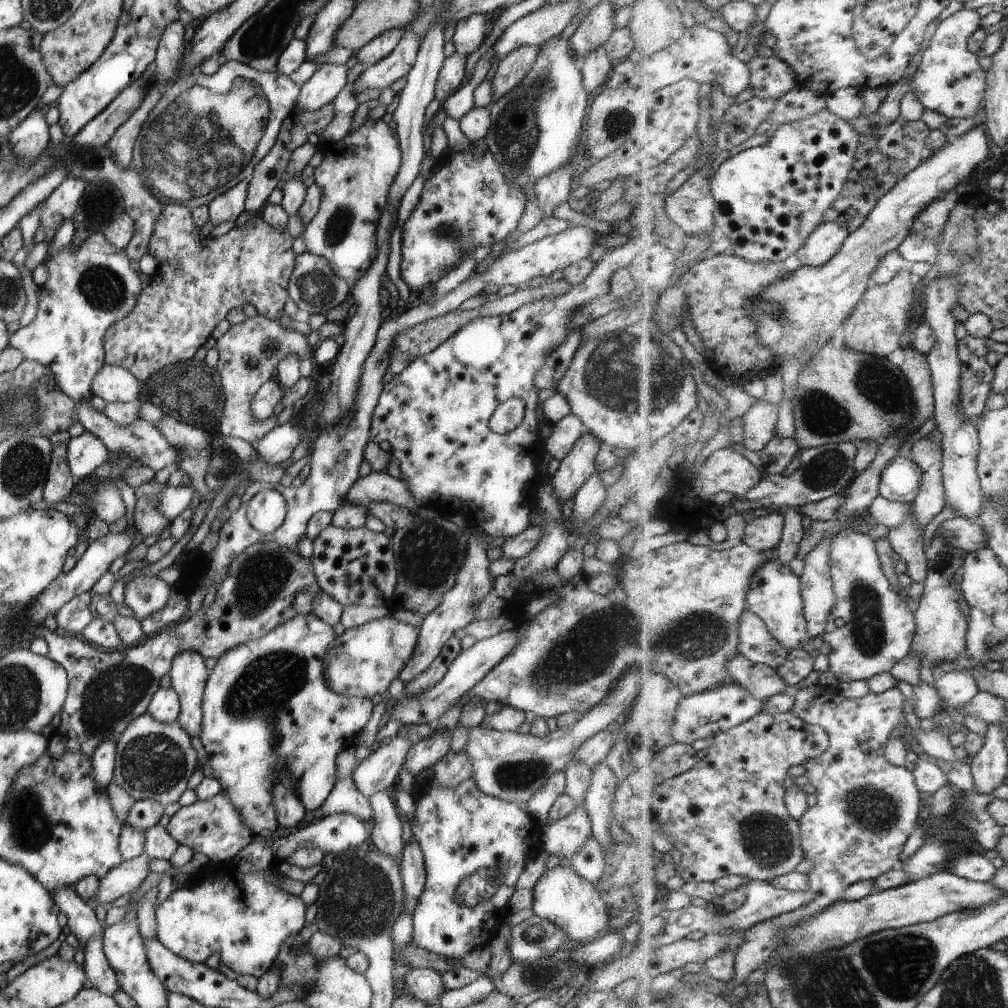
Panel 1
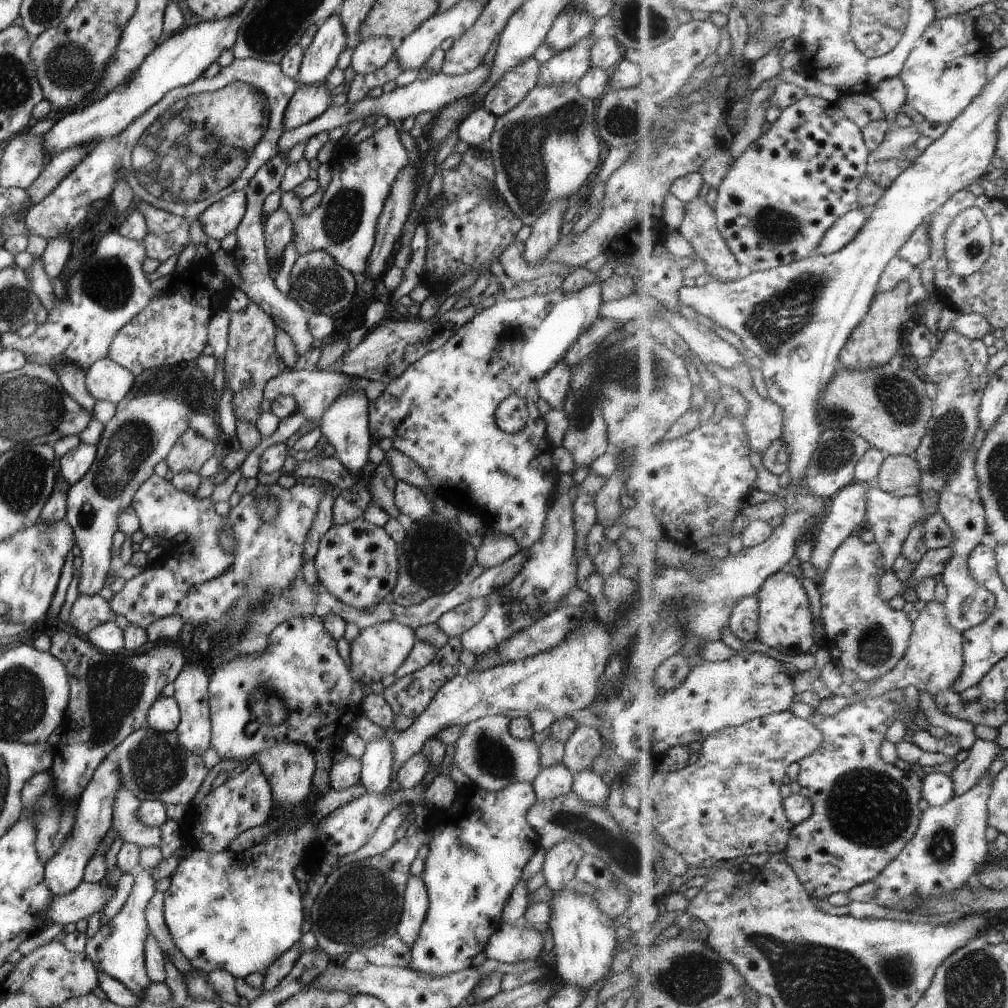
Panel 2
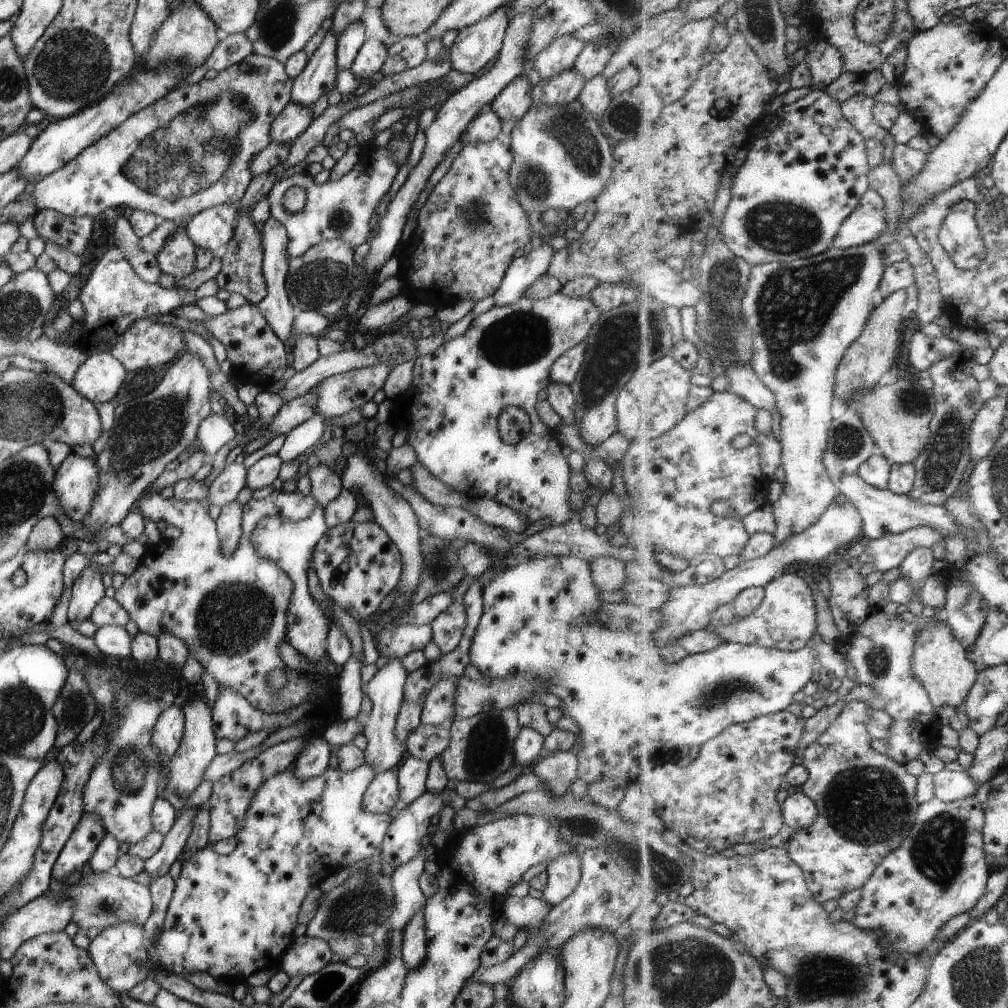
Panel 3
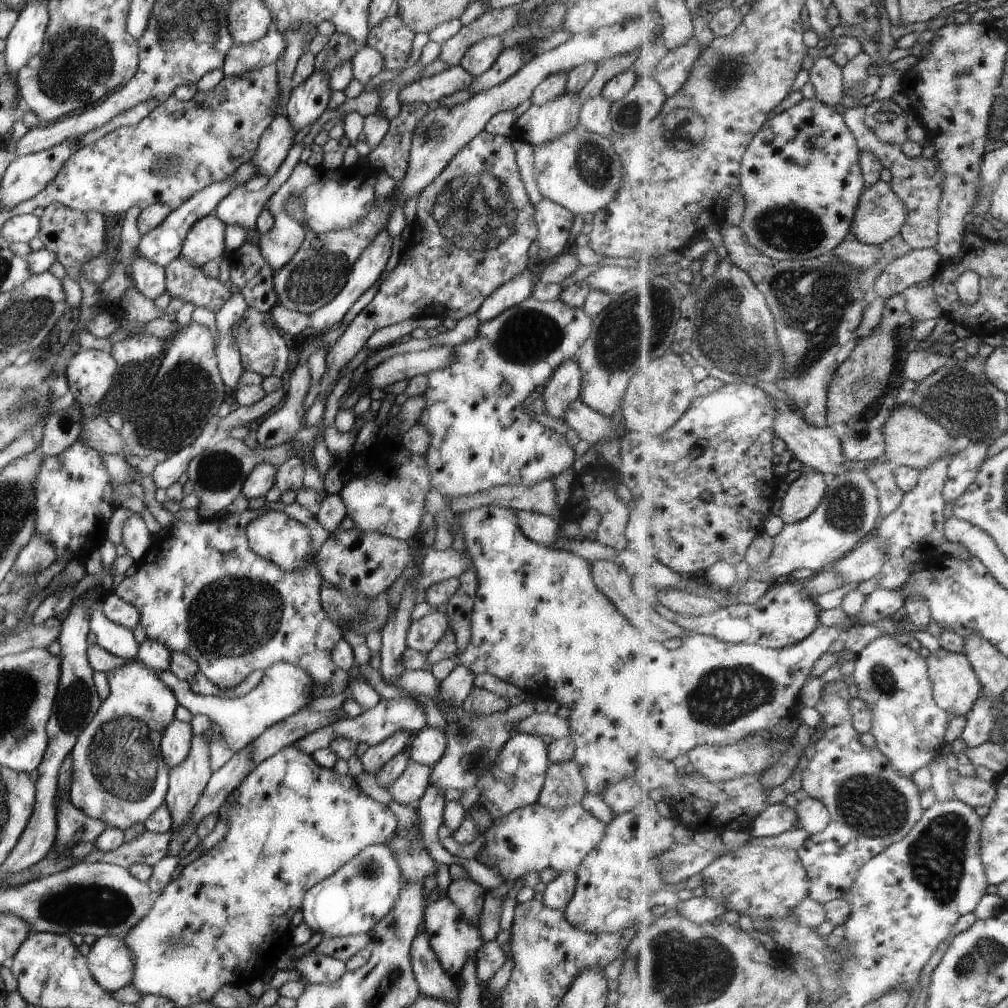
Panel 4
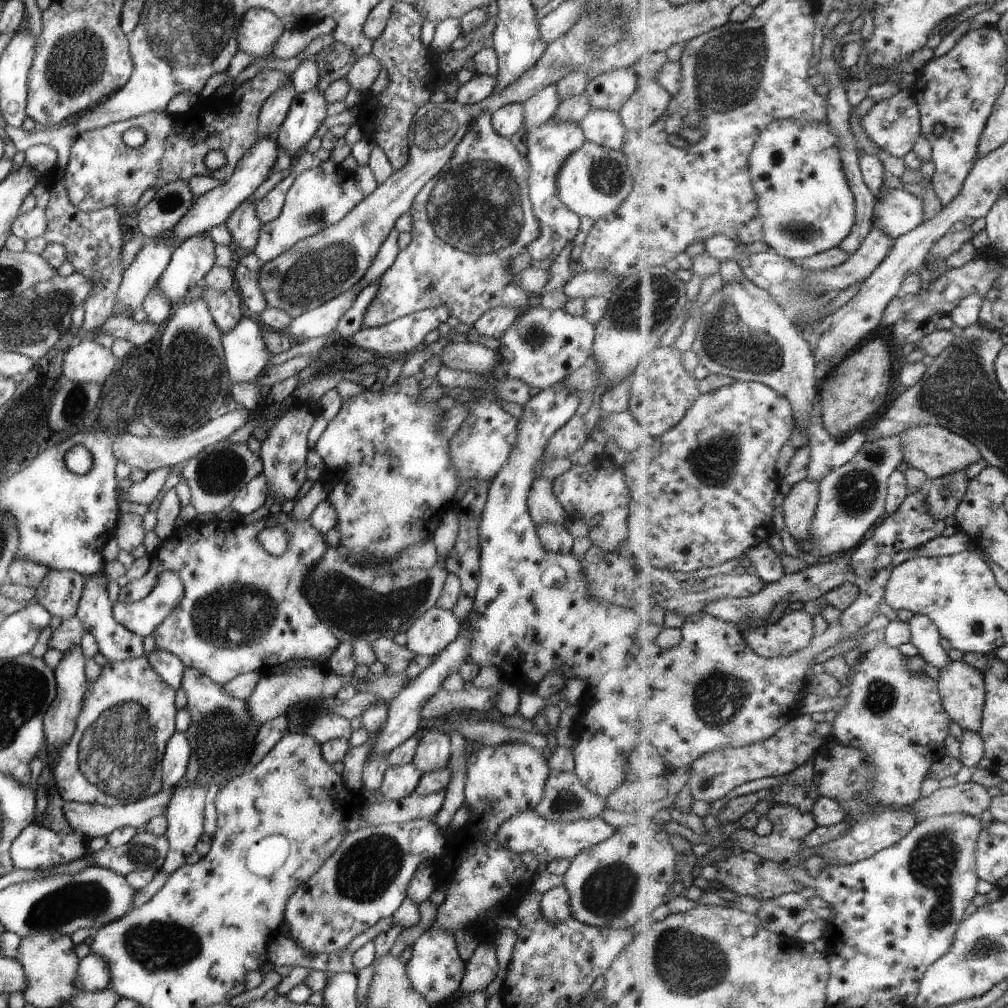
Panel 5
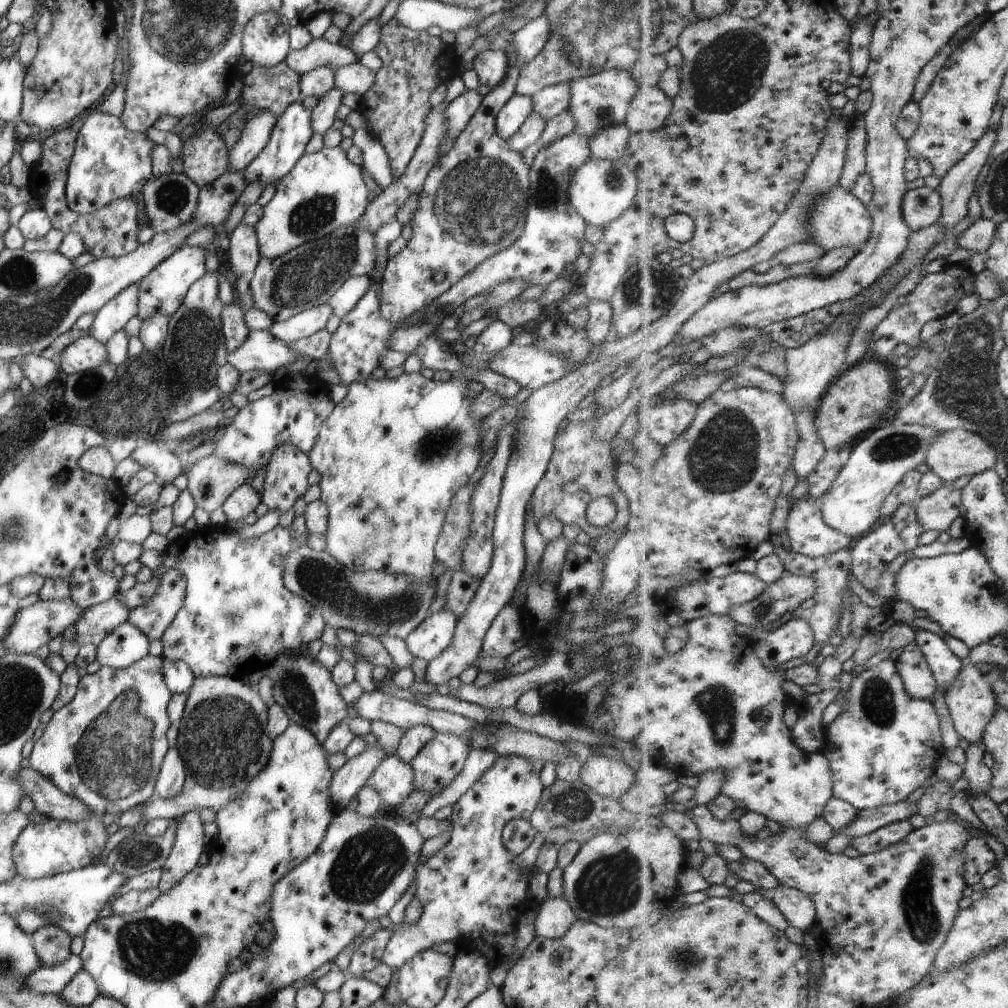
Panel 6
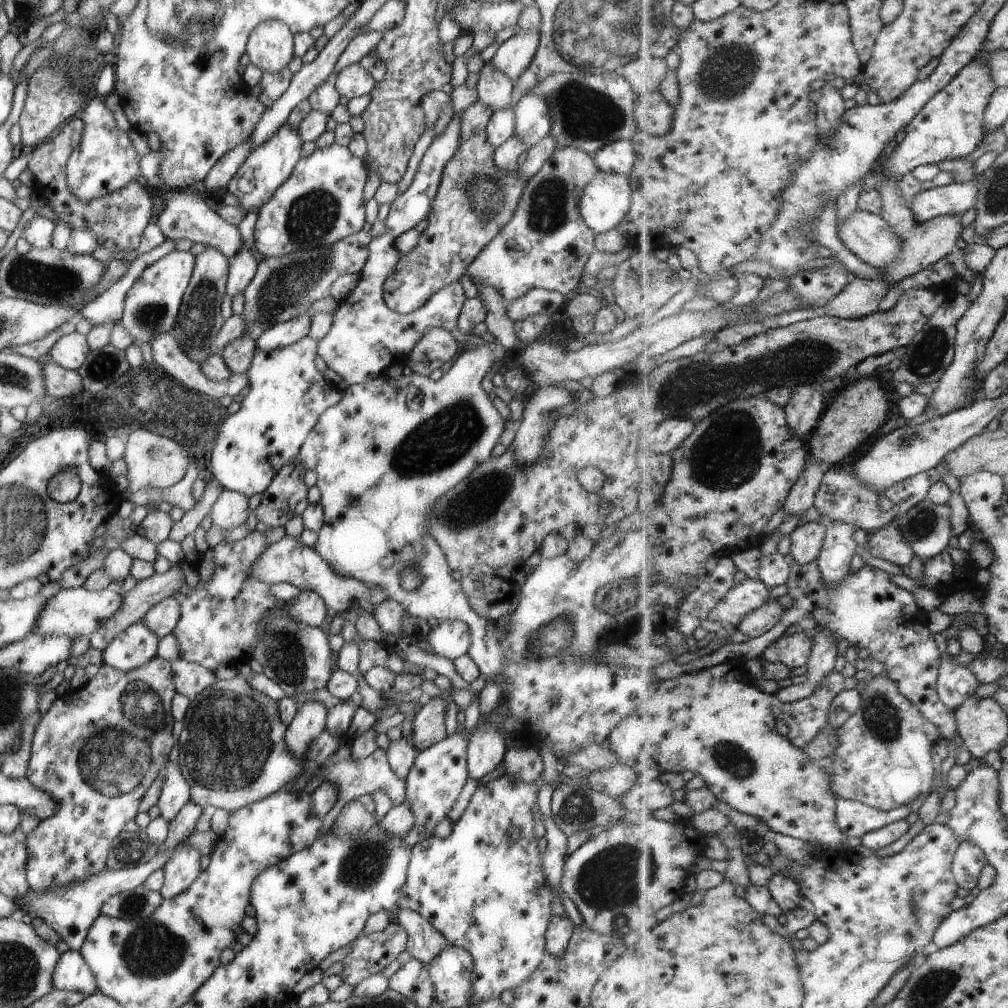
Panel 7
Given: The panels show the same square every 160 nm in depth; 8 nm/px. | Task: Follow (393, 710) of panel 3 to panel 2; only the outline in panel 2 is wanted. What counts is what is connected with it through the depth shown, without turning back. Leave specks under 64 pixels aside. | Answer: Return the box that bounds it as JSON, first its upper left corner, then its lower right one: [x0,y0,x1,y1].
[360,732,392,793]

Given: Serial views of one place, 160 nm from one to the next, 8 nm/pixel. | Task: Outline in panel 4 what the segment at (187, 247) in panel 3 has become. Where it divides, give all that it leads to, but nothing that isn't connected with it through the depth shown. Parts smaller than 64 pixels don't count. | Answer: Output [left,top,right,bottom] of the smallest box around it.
[164,257,231,313]

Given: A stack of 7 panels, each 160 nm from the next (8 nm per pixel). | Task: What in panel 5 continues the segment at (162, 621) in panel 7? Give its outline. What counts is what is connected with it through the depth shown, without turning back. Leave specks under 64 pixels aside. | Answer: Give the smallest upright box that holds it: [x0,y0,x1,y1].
[112,572,183,637]

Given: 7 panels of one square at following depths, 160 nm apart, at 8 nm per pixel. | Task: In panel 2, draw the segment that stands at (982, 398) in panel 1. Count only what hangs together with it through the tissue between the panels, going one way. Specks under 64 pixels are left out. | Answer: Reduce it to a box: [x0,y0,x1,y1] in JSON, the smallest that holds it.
[913,328,991,494]

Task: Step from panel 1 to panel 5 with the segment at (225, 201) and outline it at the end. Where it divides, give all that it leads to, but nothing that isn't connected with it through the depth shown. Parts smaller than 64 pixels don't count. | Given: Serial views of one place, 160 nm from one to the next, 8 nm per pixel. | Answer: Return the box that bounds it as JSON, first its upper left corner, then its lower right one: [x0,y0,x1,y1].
[155,232,216,307]

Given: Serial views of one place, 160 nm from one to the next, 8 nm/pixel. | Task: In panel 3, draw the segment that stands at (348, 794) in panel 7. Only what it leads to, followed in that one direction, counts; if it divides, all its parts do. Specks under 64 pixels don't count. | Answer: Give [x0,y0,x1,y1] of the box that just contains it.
[395,756,428,806]

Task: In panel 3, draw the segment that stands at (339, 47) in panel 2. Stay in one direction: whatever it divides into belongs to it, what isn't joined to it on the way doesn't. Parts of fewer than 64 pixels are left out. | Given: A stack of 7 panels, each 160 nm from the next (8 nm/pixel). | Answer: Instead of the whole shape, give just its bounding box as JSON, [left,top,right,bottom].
[291,29,336,106]

